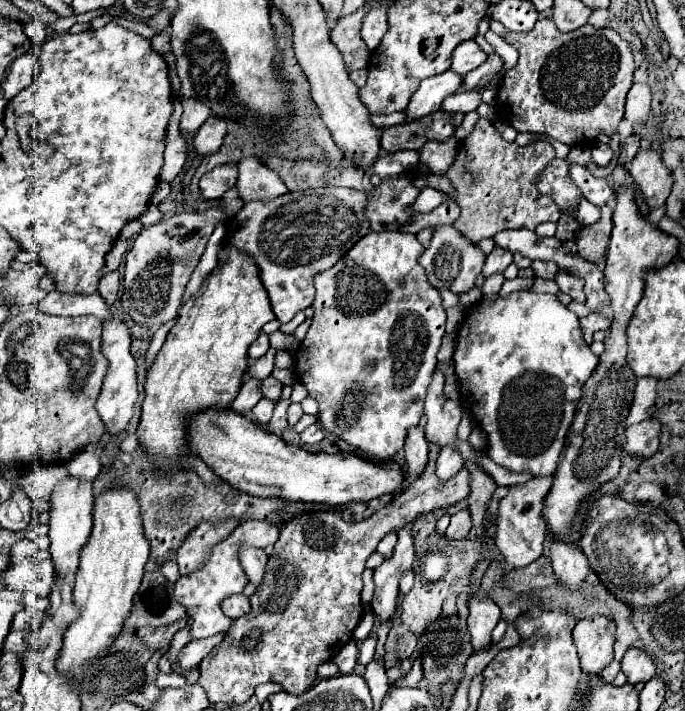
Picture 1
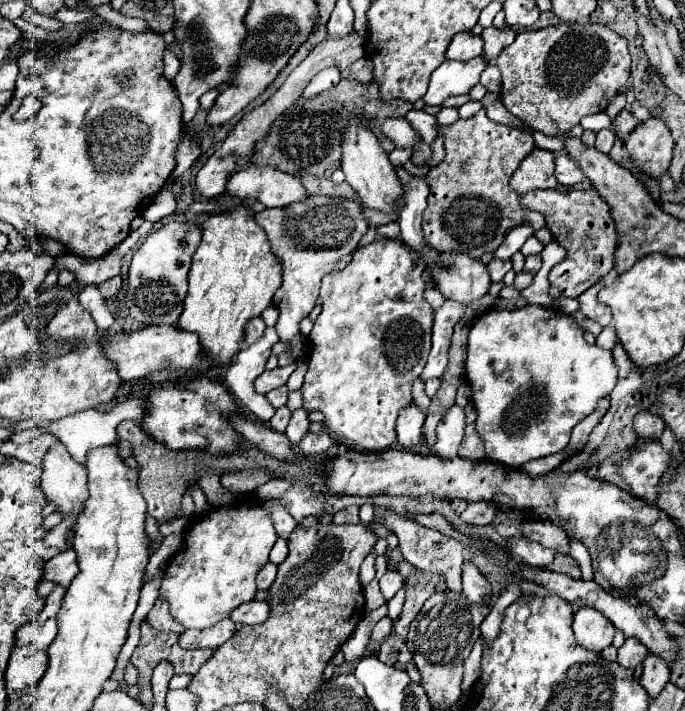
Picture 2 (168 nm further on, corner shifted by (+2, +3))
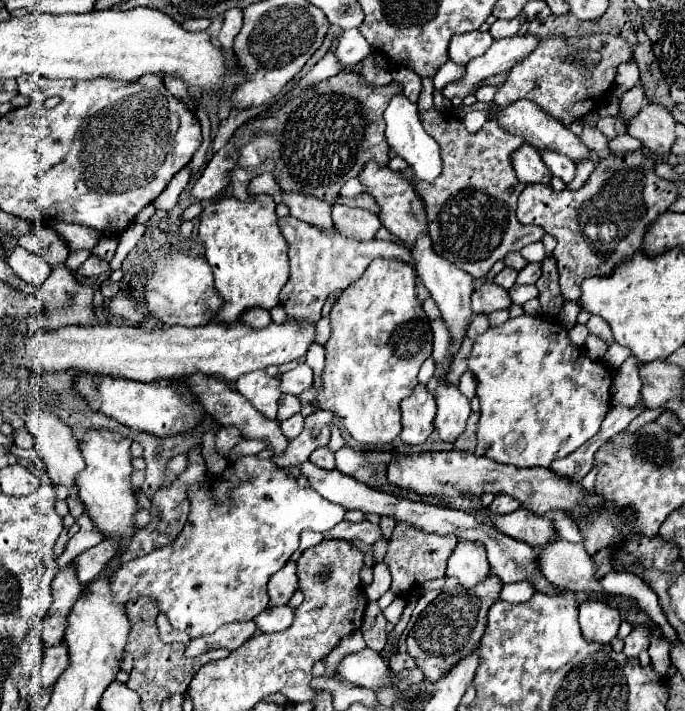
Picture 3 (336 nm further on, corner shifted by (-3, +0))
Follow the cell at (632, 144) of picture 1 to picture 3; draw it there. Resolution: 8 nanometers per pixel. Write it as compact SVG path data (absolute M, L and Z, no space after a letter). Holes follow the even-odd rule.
M636 85L632 89L628 89L622 99L620 99L620 111L622 111L622 117L626 121L630 121L630 117L640 111L640 107L644 105L644 87Z

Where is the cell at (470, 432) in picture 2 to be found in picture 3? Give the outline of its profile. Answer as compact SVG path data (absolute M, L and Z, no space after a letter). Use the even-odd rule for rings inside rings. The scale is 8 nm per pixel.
M470 413L464 433L460 433L460 437L454 441L454 447L458 451L470 451L470 453L474 451L474 447L476 447L476 423L478 423L478 413Z

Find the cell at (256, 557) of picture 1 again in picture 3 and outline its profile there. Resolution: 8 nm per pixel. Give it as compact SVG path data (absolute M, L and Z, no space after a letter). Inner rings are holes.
M288 561L278 573L274 573L268 581L268 607L286 605L294 591L298 589L298 575L296 575L296 561Z

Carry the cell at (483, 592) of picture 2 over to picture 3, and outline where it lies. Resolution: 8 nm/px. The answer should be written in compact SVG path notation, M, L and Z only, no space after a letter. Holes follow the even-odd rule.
M460 541L448 557L446 575L456 577L464 587L474 587L480 579L486 579L490 565L484 545L480 541Z

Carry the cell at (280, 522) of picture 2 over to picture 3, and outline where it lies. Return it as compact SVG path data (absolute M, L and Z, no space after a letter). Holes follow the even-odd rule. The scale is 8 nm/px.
M304 531L304 533L302 533L302 537L300 537L300 551L306 551L308 547L314 547L314 545L318 545L322 539L324 539L324 535L322 535L322 533Z

